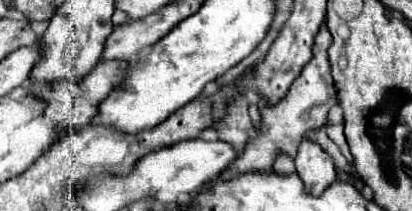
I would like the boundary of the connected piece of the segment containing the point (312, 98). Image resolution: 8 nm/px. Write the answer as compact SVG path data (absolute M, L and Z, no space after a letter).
M324 21L314 39L312 59L306 63L302 73L294 79L294 83L290 85L284 99L280 99L276 105L270 105L266 101L266 97L262 97L258 101L262 121L256 127L256 135L248 139L244 151L236 157L236 161L226 171L222 171L222 175L220 175L222 181L230 181L236 175L244 175L244 173L252 173L252 171L270 171L278 155L296 157L296 149L302 143L302 139L306 139L306 135L310 131L316 131L316 129L328 125L330 109L334 105L338 105L338 89L334 87L334 79L330 75L330 65L328 65L330 43L332 43L332 35Z

